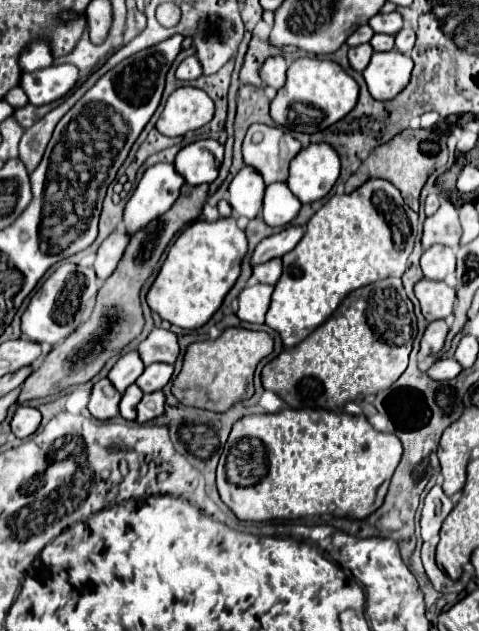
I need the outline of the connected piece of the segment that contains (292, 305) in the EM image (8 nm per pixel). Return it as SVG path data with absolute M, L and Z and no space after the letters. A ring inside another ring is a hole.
M369 178L363 186L359 186L351 194L331 196L331 200L321 210L317 210L313 218L307 222L299 244L281 258L283 274L275 284L265 324L275 332L279 332L287 348L299 344L301 340L307 338L307 334L311 334L319 324L323 324L331 316L331 312L341 304L341 300L349 292L373 284L375 280L381 278L403 276L407 268L407 258L413 250L415 236L417 236L417 214L403 202L399 190L387 180Z

